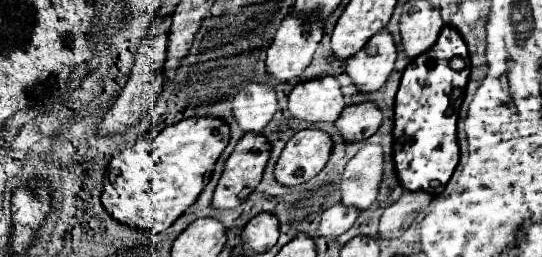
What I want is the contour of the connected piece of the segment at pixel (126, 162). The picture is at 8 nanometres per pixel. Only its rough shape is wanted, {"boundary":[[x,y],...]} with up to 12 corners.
{"boundary":[[212,117],[138,137],[108,163],[104,209],[166,231],[228,139]]}

